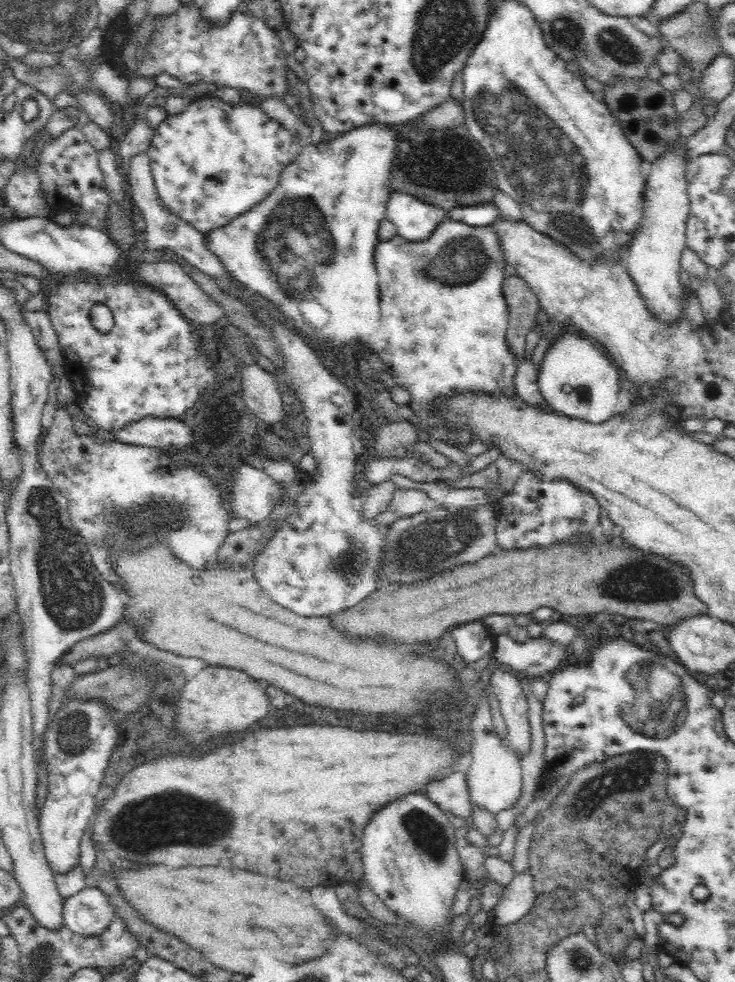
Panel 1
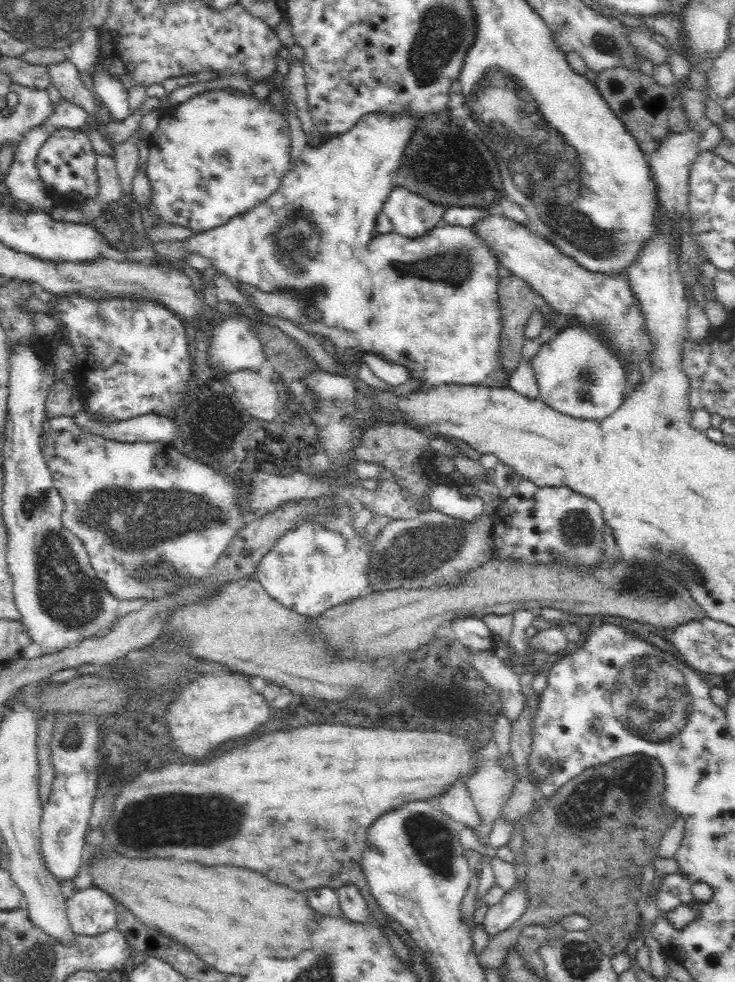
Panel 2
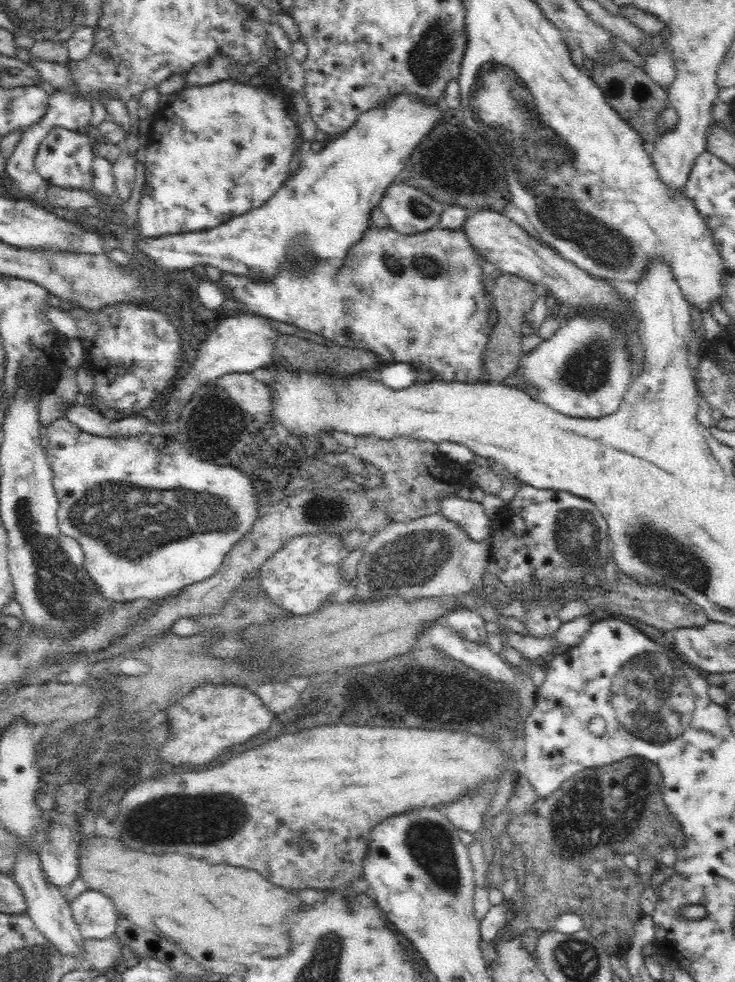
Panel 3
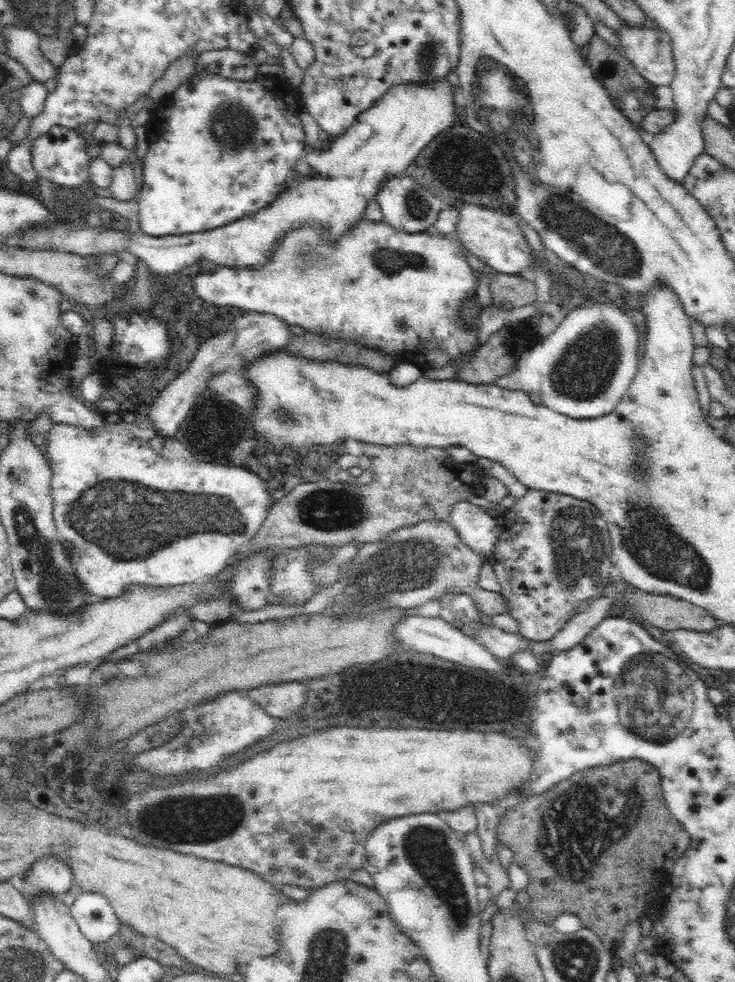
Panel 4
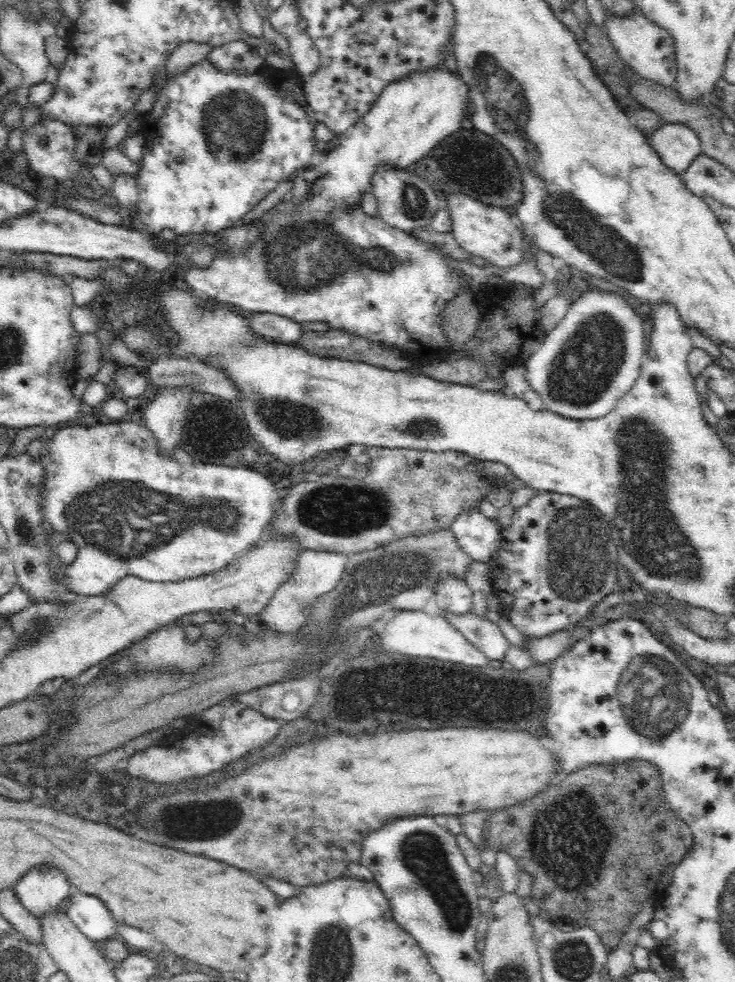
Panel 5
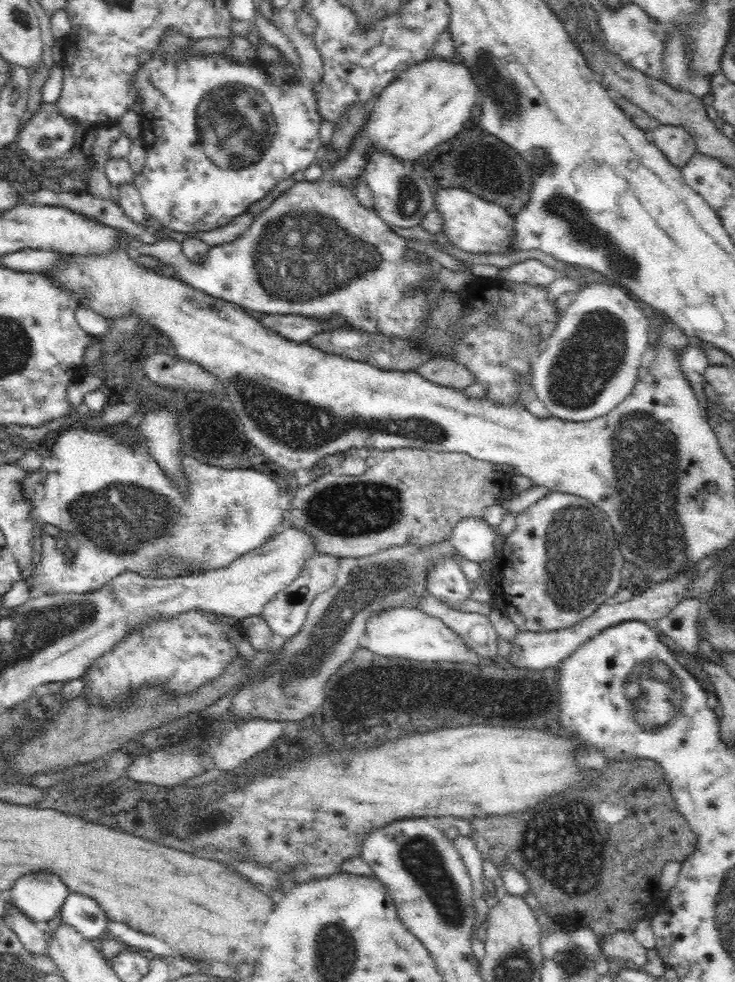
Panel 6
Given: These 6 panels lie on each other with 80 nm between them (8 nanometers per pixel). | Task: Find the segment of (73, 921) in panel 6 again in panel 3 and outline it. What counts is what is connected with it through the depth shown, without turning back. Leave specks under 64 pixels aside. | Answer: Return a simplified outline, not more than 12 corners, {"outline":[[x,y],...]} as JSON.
{"outline":[[100,891],[70,906],[87,941],[114,936],[119,914]]}

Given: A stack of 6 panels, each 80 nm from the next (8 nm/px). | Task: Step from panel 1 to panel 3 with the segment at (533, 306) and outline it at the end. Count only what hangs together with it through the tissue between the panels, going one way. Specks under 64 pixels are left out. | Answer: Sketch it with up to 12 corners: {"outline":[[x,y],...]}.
{"outline":[[502,273],[488,291],[498,323],[480,352],[481,383],[500,383],[524,352],[536,284]]}

